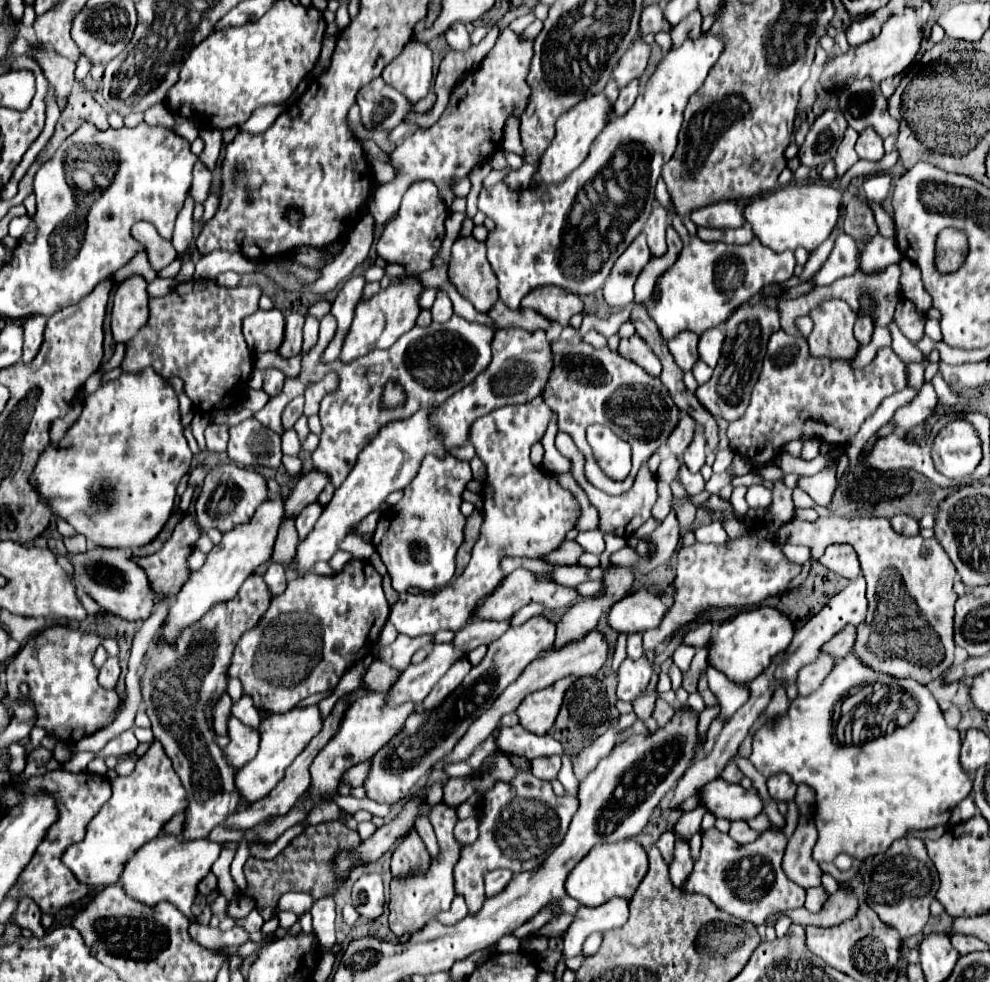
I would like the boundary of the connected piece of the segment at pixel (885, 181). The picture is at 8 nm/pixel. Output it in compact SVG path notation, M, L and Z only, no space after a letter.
M874 174L874 176L866 178L866 182L864 182L866 198L870 198L878 204L882 204L890 192L892 192L892 176L890 174Z

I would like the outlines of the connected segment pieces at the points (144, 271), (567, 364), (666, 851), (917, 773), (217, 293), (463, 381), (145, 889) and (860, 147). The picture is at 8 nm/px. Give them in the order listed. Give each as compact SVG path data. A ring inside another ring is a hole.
M136 254L136 258L132 258L132 262L130 262L128 266L124 266L124 270L120 270L120 272L114 276L114 280L122 280L122 278L128 276L128 274L140 274L140 276L144 276L148 282L158 276L158 272L150 266L146 254Z
M586 342L568 344L564 350L554 352L554 366L548 386L542 390L542 400L558 414L558 430L570 434L578 450L584 454L586 480L606 494L626 492L632 486L638 468L668 440L668 434L678 422L678 408L660 378L646 374L638 364L620 356L608 346L594 348ZM590 424L608 426L632 446L632 470L626 480L610 480L598 468L584 438L584 430Z
M664 832L664 834L660 836L660 840L656 842L662 858L664 858L668 864L674 860L674 840L676 840L676 838L674 838L674 832Z
M848 654L836 662L814 694L794 698L786 716L778 716L772 726L762 726L754 732L748 760L764 778L776 772L788 772L794 782L804 782L816 790L816 862L832 862L842 852L856 860L864 860L888 850L906 830L928 830L948 824L952 808L970 794L974 782L974 774L960 764L960 746L960 732L946 724L936 698L926 686L912 678L886 678L874 670L866 670L862 662L856 662L856 658ZM900 718L908 718L908 722L902 726ZM832 722L836 738L840 740L834 738Z
M214 280L180 282L168 296L150 300L148 324L128 342L124 362L105 373L102 383L118 378L122 372L139 372L140 364L146 364L166 380L180 376L186 394L202 412L230 408L252 374L254 358L242 336L242 320L258 310L260 296L262 290L256 284L224 288Z
M328 313L320 320L318 344L302 358L300 376L287 377L280 396L270 398L268 404L262 410L258 410L254 416L266 428L282 436L284 434L282 412L286 404L296 396L304 394L308 382L320 382L326 374L334 372L340 382L336 391L328 393L320 403L318 415L324 430L320 434L320 443L316 452L312 454L312 460L314 460L314 468L318 472L328 474L330 482L336 488L350 474L362 448L380 432L384 424L410 418L420 408L440 406L440 402L444 402L454 392L468 386L476 378L476 374L480 374L480 370L488 366L488 358L492 358L490 344L494 330L478 322L468 322L456 314L446 324L434 326L432 322L432 326L428 328L414 326L408 334L400 336L392 348L372 352L364 358L358 358L356 362L350 362L348 366L344 366L344 362L332 362L332 364L320 362L324 348L334 338L334 332L336 332L336 320L331 313ZM388 378L396 378L408 390L408 402L400 410L380 408L380 390L384 388L384 382L388 382Z
M160 834L158 838L136 850L132 858L128 858L120 874L120 884L128 896L132 896L134 900L146 906L156 906L158 902L166 900L172 902L180 912L192 916L190 906L196 898L196 886L210 872L218 854L220 854L220 846L216 846L210 840L184 842L180 836L168 838Z
M866 128L860 132L860 138L856 142L856 152L862 160L880 160L884 156L882 138L874 128Z

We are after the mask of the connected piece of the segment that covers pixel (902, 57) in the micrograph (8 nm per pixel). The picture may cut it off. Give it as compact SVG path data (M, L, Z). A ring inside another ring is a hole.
M906 8L902 16L890 16L884 26L882 26L882 32L868 40L864 46L856 46L856 48L850 48L846 54L838 54L836 58L832 58L830 66L834 70L834 76L832 76L832 84L834 88L836 86L844 86L844 80L848 80L850 76L856 76L856 78L864 78L864 76L870 76L876 84L880 84L882 80L886 78L892 78L900 72L904 72L912 60L916 58L918 50L920 50L920 42L922 42L922 26L918 24L918 18L916 18L916 12L912 8Z

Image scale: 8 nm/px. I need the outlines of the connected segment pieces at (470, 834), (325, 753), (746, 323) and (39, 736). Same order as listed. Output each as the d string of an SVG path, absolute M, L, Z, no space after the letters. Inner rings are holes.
M466 818L466 820L460 820L456 824L456 830L454 830L456 838L462 840L462 844L472 844L476 838L478 838L478 820L476 818Z
M364 694L358 700L354 700L348 710L344 712L342 720L340 720L340 728L338 732L330 738L330 742L318 752L318 756L314 758L312 766L310 766L310 774L312 774L312 786L310 786L310 794L312 798L318 802L322 796L332 798L334 804L338 804L342 810L354 814L356 810L366 810L373 816L385 817L390 811L392 805L388 803L378 804L368 797L357 799L353 796L338 796L336 788L340 784L340 776L354 764L358 762L366 762L372 758L372 754L376 754L376 750L380 750L380 746L388 744L388 738L392 738L392 734L396 734L396 730L400 730L400 726L404 724L404 718L408 718L408 714L412 712L412 706L388 706L384 702L384 694Z
M764 300L744 304L726 322L726 326L724 326L726 342L724 342L720 362L714 370L714 376L710 378L708 384L704 384L696 390L698 400L712 416L734 422L744 414L744 410L750 402L750 392L758 380L760 370L762 370L762 360L766 354L768 338L778 330L780 330L780 312L776 310L776 306L770 306Z
M34 727L29 736L28 743L25 745L26 756L40 746L42 739L46 736L46 731L42 728Z

